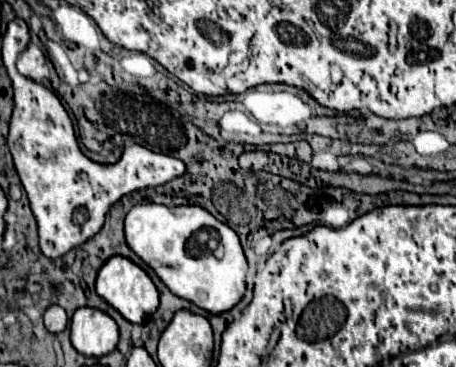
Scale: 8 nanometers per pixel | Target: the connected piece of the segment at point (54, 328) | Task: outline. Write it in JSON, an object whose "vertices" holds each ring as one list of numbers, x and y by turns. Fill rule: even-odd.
{"vertices":[[50,305,44,313,44,325,50,333,58,333,58,331,64,331,66,325,68,325,68,317,66,317,66,311,58,305]]}

